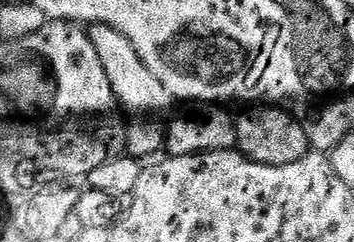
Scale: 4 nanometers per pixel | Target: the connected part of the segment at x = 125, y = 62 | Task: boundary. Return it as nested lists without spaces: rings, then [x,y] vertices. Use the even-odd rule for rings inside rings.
[[[107,26],[89,27],[88,33],[92,44],[96,48],[96,56],[100,56],[100,64],[104,64],[104,73],[108,76],[108,84],[112,84],[115,103],[122,106],[134,119],[124,130],[124,143],[128,149],[129,157],[146,160],[149,154],[161,151],[166,144],[167,115],[171,113],[172,99],[168,88],[148,72],[148,67],[140,56],[136,56],[136,48],[132,48],[128,36],[116,32],[116,28]],[[167,113],[167,114],[166,114]],[[166,114],[166,115],[165,115]],[[162,117],[164,117],[162,119]]]

